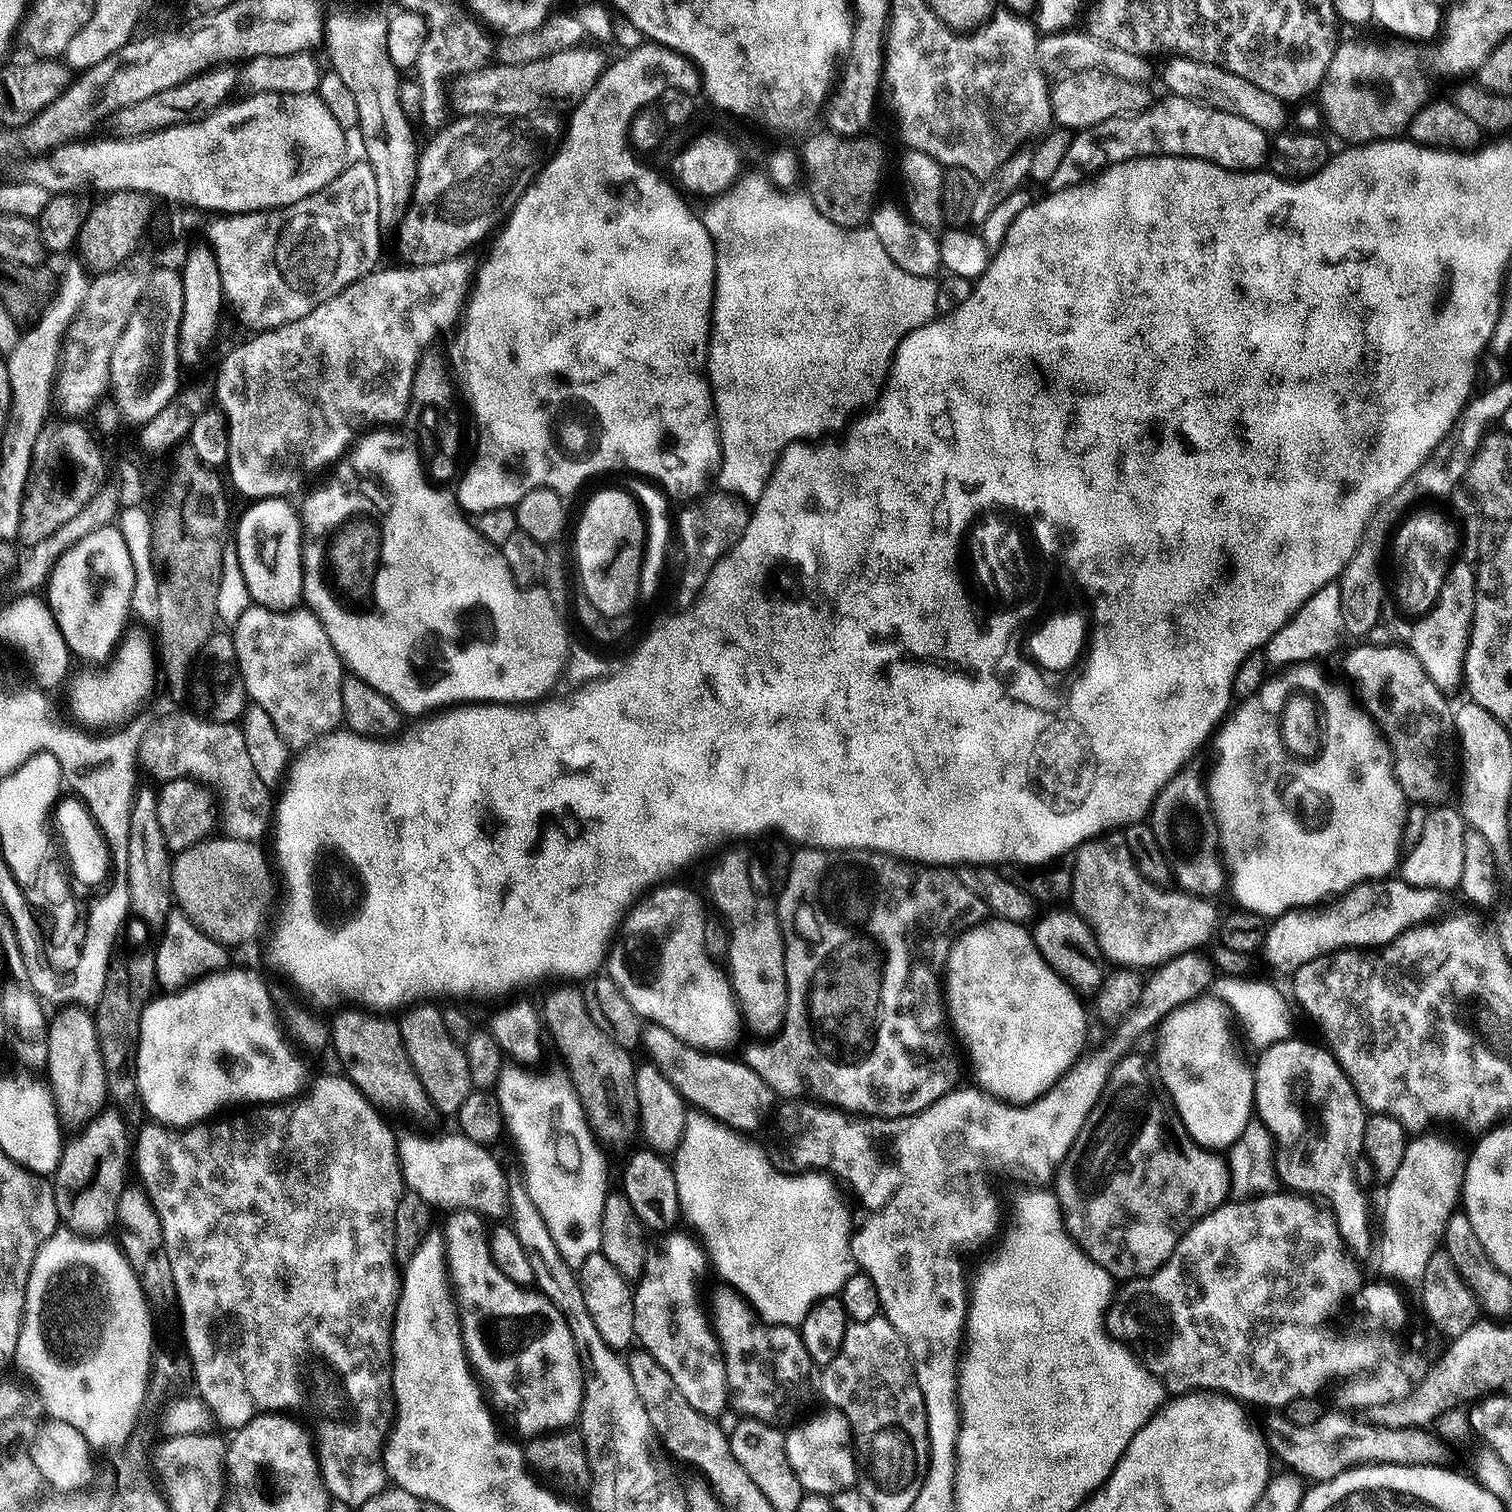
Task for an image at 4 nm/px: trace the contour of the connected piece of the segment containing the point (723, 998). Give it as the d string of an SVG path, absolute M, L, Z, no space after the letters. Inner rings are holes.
M676 882L663 888L655 887L628 909L618 928L618 935L609 947L606 957L606 974L626 994L626 1002L634 1006L645 1021L663 1028L671 1028L683 1044L701 1050L724 1050L736 1036L731 1026L738 1022L738 1001L731 992L732 984L727 971L712 972L704 957L704 912L696 908L696 898L690 892L680 892Z

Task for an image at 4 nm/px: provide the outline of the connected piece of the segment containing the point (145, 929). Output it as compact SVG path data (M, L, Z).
M128 918L125 921L123 931L116 940L115 947L119 950L112 953L112 957L109 958L106 982L101 986L100 1000L94 1007L100 1053L102 1054L102 1062L106 1066L108 1095L111 1103L116 1106L128 1104L131 1100L135 1101L138 1096L136 1091L136 1047L140 1041L140 1015L144 1013L144 1008L149 1000L153 999L152 988L157 987L154 955L149 949L148 952L144 949L148 944L148 932L150 932L150 925L144 920Z

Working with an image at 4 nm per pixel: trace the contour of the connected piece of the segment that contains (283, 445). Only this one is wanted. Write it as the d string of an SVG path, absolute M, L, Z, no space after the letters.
M373 270L358 282L346 286L346 290L340 292L339 298L322 302L322 306L310 310L310 314L284 324L281 328L269 328L266 332L253 335L251 337L253 340L238 345L221 362L220 377L216 380L216 400L220 403L217 404L219 411L224 413L224 420L228 424L227 479L230 484L232 479L233 486L242 495L249 496L247 498L249 501L291 497L291 492L298 491L311 476L318 475L323 468L331 469L333 465L343 460L365 430L376 425L396 426L405 419L412 396L412 383L416 377L416 366L424 350L420 348L426 347L435 338L440 324L448 324L452 319L453 321L457 319L458 309L462 304L462 292L460 296L460 288L456 284L395 284L386 273L380 271Z

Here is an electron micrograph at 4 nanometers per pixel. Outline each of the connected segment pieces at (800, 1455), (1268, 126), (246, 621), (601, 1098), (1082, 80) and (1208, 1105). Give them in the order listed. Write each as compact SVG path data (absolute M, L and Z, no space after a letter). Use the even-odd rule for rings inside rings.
M824 1406L804 1422L785 1433L787 1460L805 1491L815 1495L833 1495L853 1487L859 1479L859 1463L852 1443L851 1424L843 1411Z
M1169 55L1164 69L1159 69L1158 76L1164 79L1164 84L1173 96L1181 96L1187 100L1196 100L1199 104L1209 104L1230 114L1238 114L1238 118L1246 118L1246 122L1254 122L1263 132L1276 134L1284 124L1285 105L1274 94L1254 86L1254 82L1246 82L1238 74L1226 70L1222 66L1214 66L1205 60L1195 60L1189 56Z
M251 607L237 618L236 632L231 633L244 688L249 701L270 714L270 722L278 726L284 741L303 750L344 724L344 662L311 610L275 612L273 608Z
M560 982L544 996L542 1004L542 1024L552 1035L560 1056L564 1059L570 1083L576 1090L576 1097L588 1120L593 1136L601 1145L609 1144L620 1148L632 1140L638 1132L638 1113L636 1111L636 1069L637 1061L632 1061L633 1053L618 1046L610 1034L606 1034L590 1018L586 1010L583 991L575 983Z
M1099 70L1067 73L1059 77L1050 88L1053 121L1059 127L1079 130L1106 122L1112 116L1140 112L1154 100L1154 96L1148 93L1148 87L1147 83L1135 84Z
M1212 994L1201 995L1189 1004L1183 1004L1161 1023L1158 1029L1160 1045L1156 1048L1154 1063L1178 1115L1214 1114L1214 1106L1254 1106L1256 1077L1250 1064L1240 1057L1236 1049L1236 1040L1228 1029L1231 1024L1234 1020L1227 1003Z

